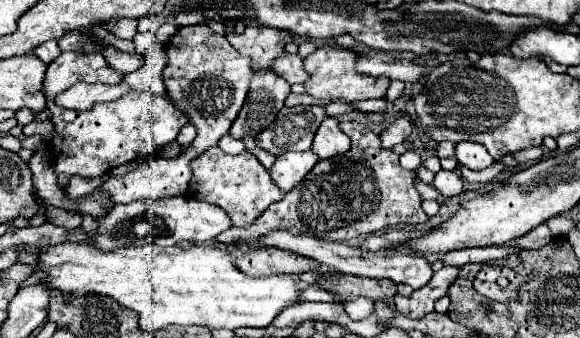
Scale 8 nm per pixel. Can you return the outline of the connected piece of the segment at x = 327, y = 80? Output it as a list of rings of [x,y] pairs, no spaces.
[[[323,46],[317,48],[313,54],[309,54],[303,60],[305,70],[309,72],[305,86],[305,92],[319,100],[345,100],[345,102],[361,102],[369,98],[385,98],[385,92],[389,88],[389,78],[371,78],[365,74],[359,74],[355,70],[355,52],[343,50],[343,48],[331,48]]]

